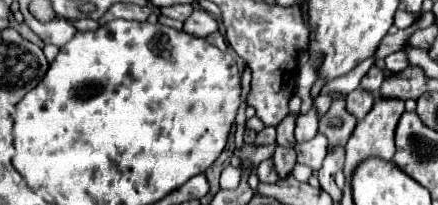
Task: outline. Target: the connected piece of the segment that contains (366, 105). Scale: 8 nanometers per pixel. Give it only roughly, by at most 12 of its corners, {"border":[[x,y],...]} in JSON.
{"border":[[357,88],[347,96],[349,114],[365,118],[373,94]]}

